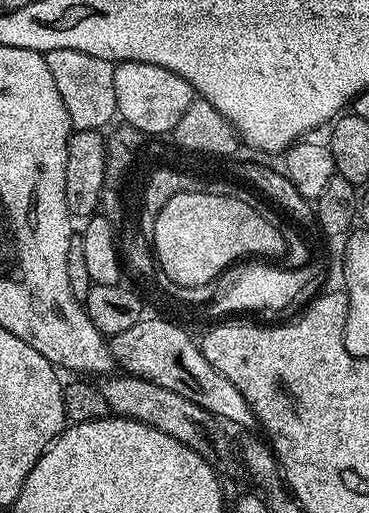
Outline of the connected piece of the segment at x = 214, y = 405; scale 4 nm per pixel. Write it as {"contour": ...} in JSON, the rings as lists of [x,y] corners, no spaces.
{"contour":[[[149,315],[145,324],[134,323],[134,327],[115,334],[110,341],[113,362],[119,368],[121,365],[124,368],[121,370],[125,374],[133,377],[141,377],[147,381],[152,377],[156,377],[158,379],[158,387],[166,387],[166,391],[178,391],[178,395],[183,395],[184,398],[190,399],[190,403],[198,403],[198,407],[210,411],[213,415],[220,418],[221,422],[227,423],[229,426],[231,426],[230,424],[241,425],[244,429],[250,428],[251,425],[255,426],[257,419],[250,407],[250,403],[246,403],[242,391],[238,391],[238,387],[234,387],[234,383],[230,383],[230,379],[226,379],[226,375],[222,375],[222,371],[214,373],[216,375],[216,383],[176,383],[176,371],[184,371],[184,367],[180,367],[170,355],[166,355],[166,351],[162,351],[154,343],[156,339],[160,339],[160,335],[154,337],[156,329],[168,329],[166,322],[166,317]]]}

